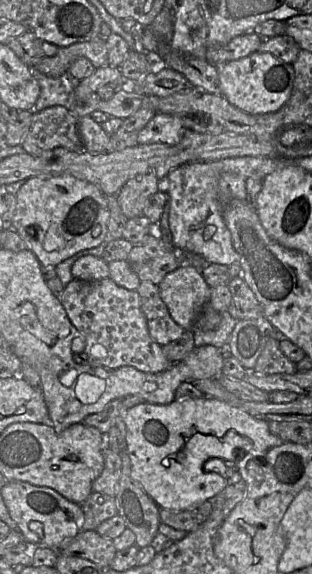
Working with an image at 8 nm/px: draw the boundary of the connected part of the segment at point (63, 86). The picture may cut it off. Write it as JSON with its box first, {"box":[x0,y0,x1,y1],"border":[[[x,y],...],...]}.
{"box":[29,67,75,113],"border":[[[29,67],[33,77],[37,80],[40,86],[40,94],[32,109],[32,113],[39,112],[45,108],[52,106],[67,106],[68,96],[75,82],[66,73],[60,77],[49,77],[34,67]]]}

